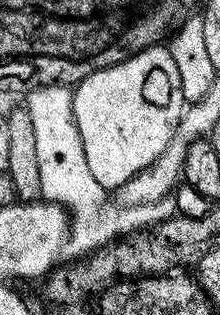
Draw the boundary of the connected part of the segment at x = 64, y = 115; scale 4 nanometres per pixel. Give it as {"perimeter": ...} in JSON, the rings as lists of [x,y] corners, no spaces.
{"perimeter":[[[51,83],[47,87],[36,87],[25,103],[25,110],[29,117],[33,117],[33,130],[37,136],[37,158],[41,168],[41,196],[50,203],[57,203],[66,209],[72,216],[95,215],[103,207],[105,189],[93,177],[89,170],[89,161],[85,161],[85,149],[81,145],[81,133],[75,124],[75,114],[71,104],[72,88],[67,85]]]}

